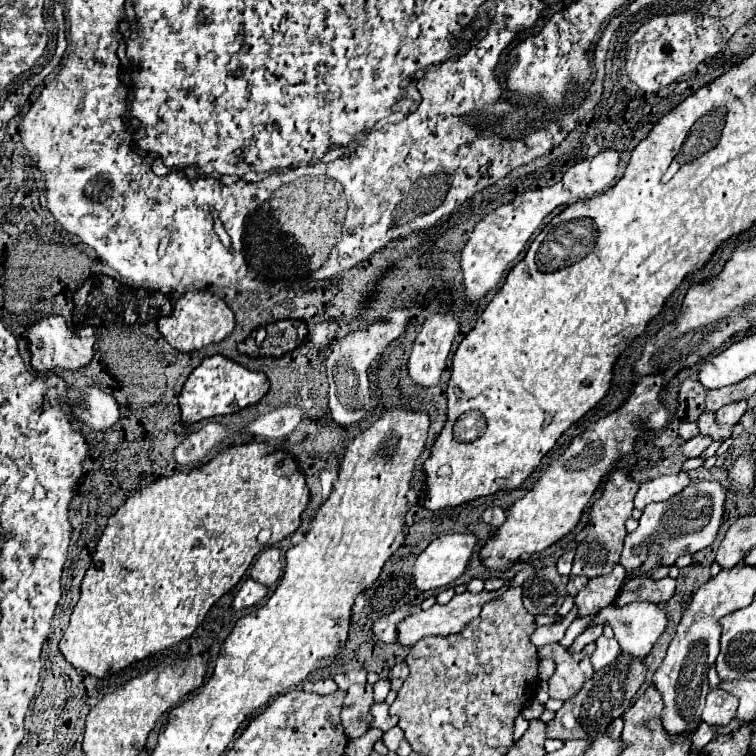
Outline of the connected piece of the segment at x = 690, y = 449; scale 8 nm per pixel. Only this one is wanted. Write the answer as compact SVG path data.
M698 434L696 438L692 438L692 440L688 440L688 442L682 444L682 452L684 452L686 458L698 458L710 444L712 444L710 436Z

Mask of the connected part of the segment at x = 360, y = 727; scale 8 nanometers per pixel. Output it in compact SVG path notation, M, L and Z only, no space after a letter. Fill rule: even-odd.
M354 684L348 688L342 706L342 726L348 738L360 738L370 728L370 706L374 704L370 684Z

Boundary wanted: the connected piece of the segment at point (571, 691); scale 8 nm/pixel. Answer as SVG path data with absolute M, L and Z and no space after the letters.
M594 642L576 654L570 654L562 644L546 644L538 648L540 658L550 658L556 664L554 674L548 680L551 698L566 701L580 692L582 684L594 674L594 666L590 662L594 648Z

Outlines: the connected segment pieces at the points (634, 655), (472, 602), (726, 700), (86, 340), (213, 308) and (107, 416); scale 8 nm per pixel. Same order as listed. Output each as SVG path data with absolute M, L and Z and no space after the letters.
M632 602L622 608L602 608L592 626L609 624L620 644L632 660L642 660L666 628L666 612L652 602Z
M506 582L500 590L494 590L494 592L488 592L488 590L482 590L480 594L472 594L472 592L462 592L462 594L456 594L448 604L440 606L440 604L434 604L432 608L428 610L416 610L412 612L408 618L404 618L400 624L398 624L398 642L404 644L404 646L412 646L416 644L420 638L424 636L448 636L448 634L458 634L466 628L466 624L470 624L476 616L480 616L480 610L484 604L488 604L490 600L496 600L498 596L502 596L506 590L510 588L510 584Z
M710 690L710 694L706 696L706 706L702 712L702 720L710 726L722 726L728 724L734 716L736 716L736 708L738 708L738 698L730 696L726 692L718 690Z
M50 316L50 318L36 322L28 330L28 342L30 342L30 350L32 350L34 370L38 370L38 372L48 372L48 370L54 370L54 368L80 370L80 368L88 366L94 358L96 332L94 332L94 328L72 330L72 328L68 328L68 324L62 316Z
M188 292L184 294L176 306L172 316L162 318L158 322L160 334L168 340L168 344L180 352L194 352L200 348L206 348L210 344L216 344L220 340L224 340L226 336L230 336L236 328L236 318L234 312L214 294L210 292Z
M90 388L84 392L84 406L74 408L74 414L86 426L104 432L120 422L120 404L100 388Z

